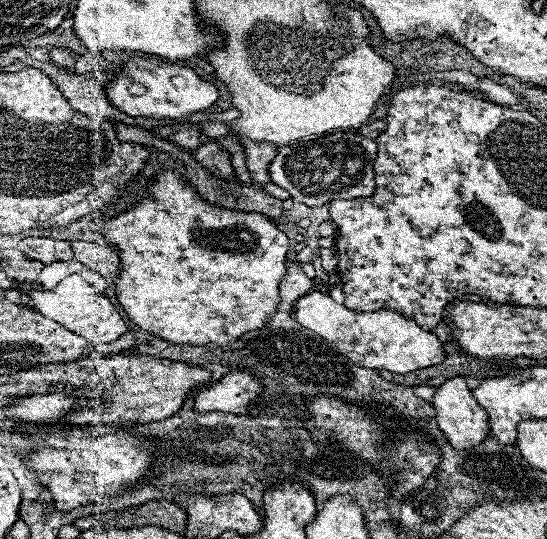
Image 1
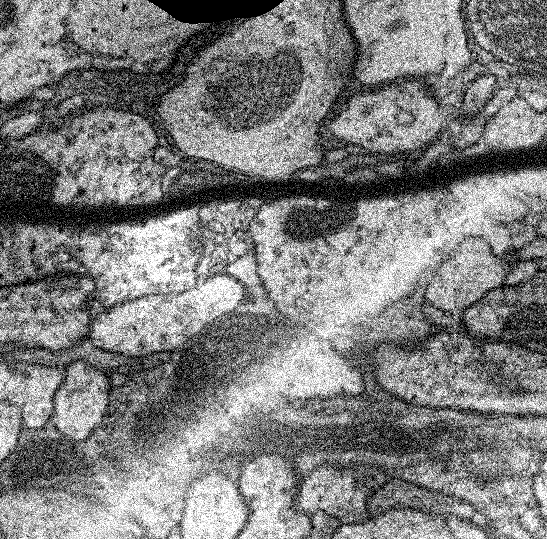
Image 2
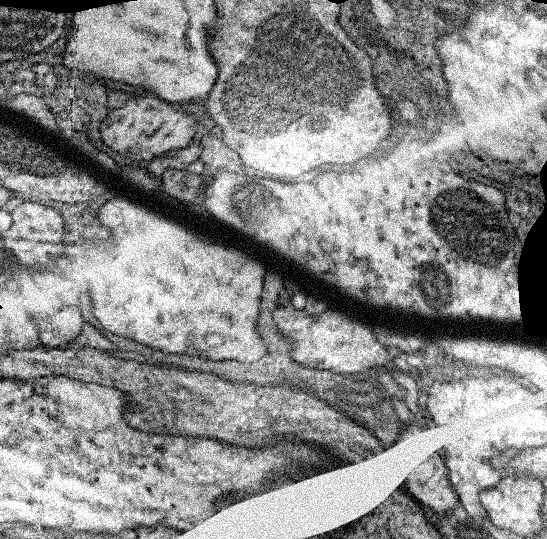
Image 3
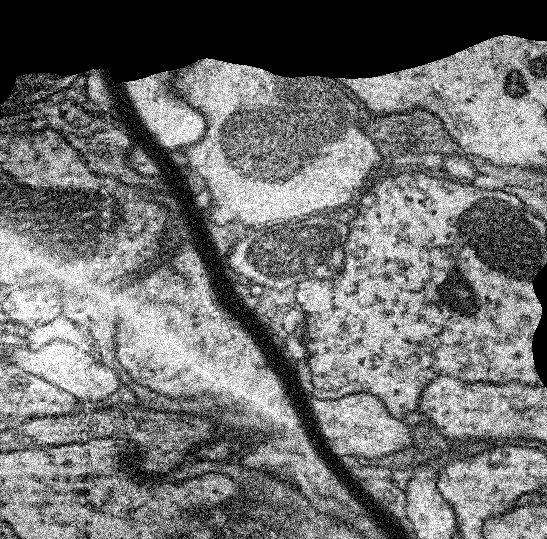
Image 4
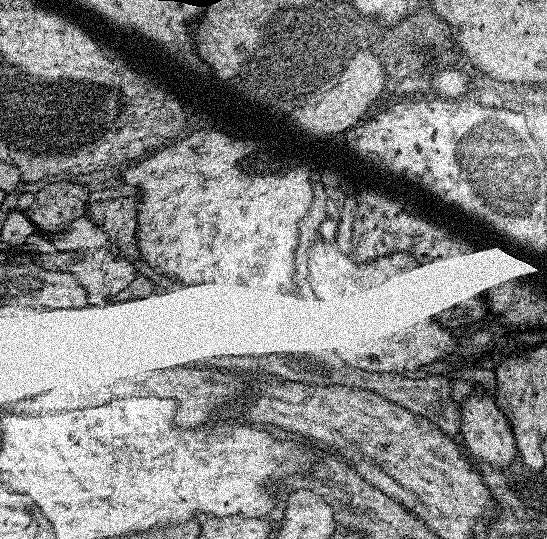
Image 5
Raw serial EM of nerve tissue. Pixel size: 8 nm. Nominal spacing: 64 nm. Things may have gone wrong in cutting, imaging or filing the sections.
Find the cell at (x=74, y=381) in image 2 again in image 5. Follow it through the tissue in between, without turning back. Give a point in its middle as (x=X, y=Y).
(x=488, y=437)

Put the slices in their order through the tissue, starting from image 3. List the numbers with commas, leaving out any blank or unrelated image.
3, 5, 4, 1, 2

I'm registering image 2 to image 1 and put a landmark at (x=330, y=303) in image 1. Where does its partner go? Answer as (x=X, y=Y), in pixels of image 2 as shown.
(x=206, y=287)

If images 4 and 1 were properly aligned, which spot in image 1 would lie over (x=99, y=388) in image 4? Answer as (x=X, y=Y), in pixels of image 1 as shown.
(x=109, y=330)

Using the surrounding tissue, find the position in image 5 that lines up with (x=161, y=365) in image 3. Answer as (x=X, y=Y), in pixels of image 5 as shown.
(x=217, y=363)

